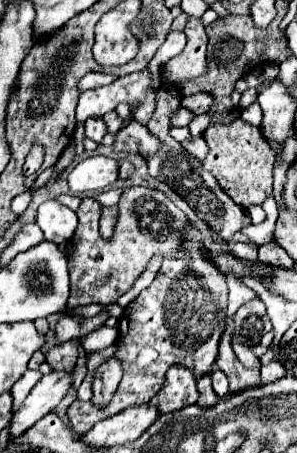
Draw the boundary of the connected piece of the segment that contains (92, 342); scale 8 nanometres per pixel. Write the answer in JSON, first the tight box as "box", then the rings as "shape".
{"box":[82,325,118,352],"shape":[[[103,325],[99,329],[87,334],[82,342],[86,352],[97,352],[108,348],[118,339],[118,329]]]}

